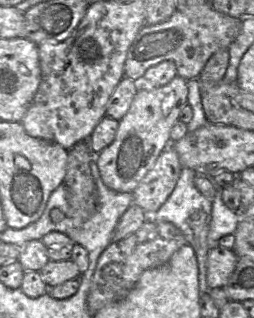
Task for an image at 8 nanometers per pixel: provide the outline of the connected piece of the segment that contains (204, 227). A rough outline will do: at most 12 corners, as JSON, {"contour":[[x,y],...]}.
{"contour":[[182,168],[176,186],[151,220],[174,224],[198,262],[201,294],[208,290],[212,203]]}

